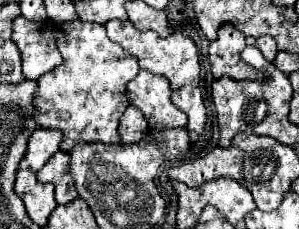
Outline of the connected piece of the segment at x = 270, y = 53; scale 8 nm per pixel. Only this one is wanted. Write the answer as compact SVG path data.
M263 35L256 40L256 46L260 49L264 57L272 62L277 54L277 46L273 38L269 35Z

